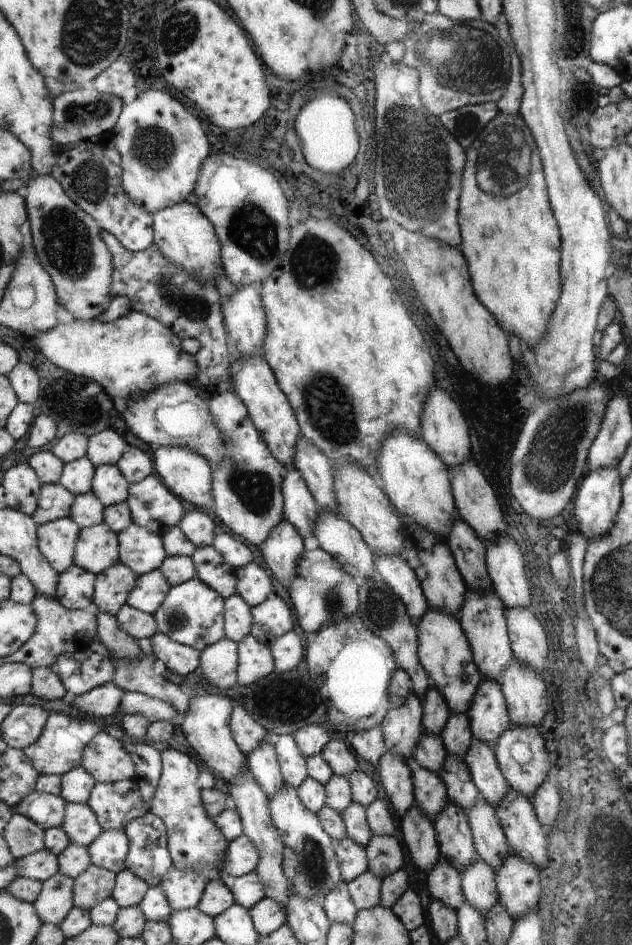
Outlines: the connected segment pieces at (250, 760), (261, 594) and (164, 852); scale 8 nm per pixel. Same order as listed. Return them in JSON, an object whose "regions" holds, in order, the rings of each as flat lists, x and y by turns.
{"regions":[[[266,741,246,757,248,770,256,777,268,798,284,788,285,780,281,775,273,742]],[[256,562,239,568,239,593,249,605,258,606,273,594,270,574]],[[148,812,132,822,126,831,131,837,127,869,144,878,150,888,162,885,175,866,166,822,156,813]]]}

